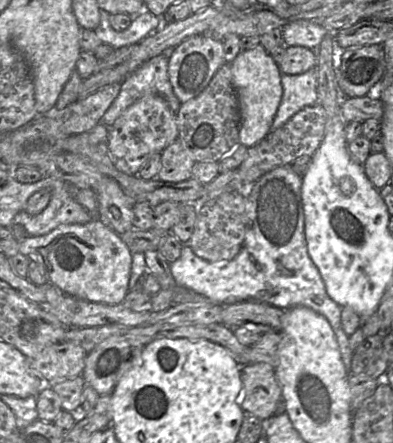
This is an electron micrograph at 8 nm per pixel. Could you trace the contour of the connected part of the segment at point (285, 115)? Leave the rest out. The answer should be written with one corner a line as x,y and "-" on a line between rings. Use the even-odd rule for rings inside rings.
317,65
303,74
281,75
282,99
271,125
272,131
283,126
301,109
318,103
317,83

